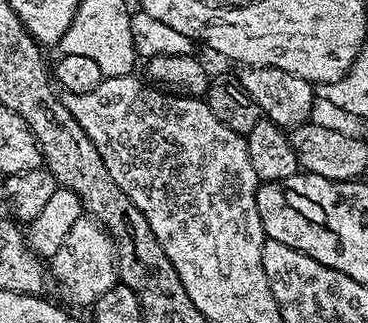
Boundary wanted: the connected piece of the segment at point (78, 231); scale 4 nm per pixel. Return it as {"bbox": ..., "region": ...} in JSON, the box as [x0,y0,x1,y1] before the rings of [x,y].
{"bbox":[48,216,118,307],"region":[[[83,216],[72,224],[72,232],[68,232],[56,256],[49,259],[48,270],[53,281],[55,278],[62,285],[72,305],[93,307],[95,300],[118,282],[118,257],[114,254],[114,241],[96,219]]]}

